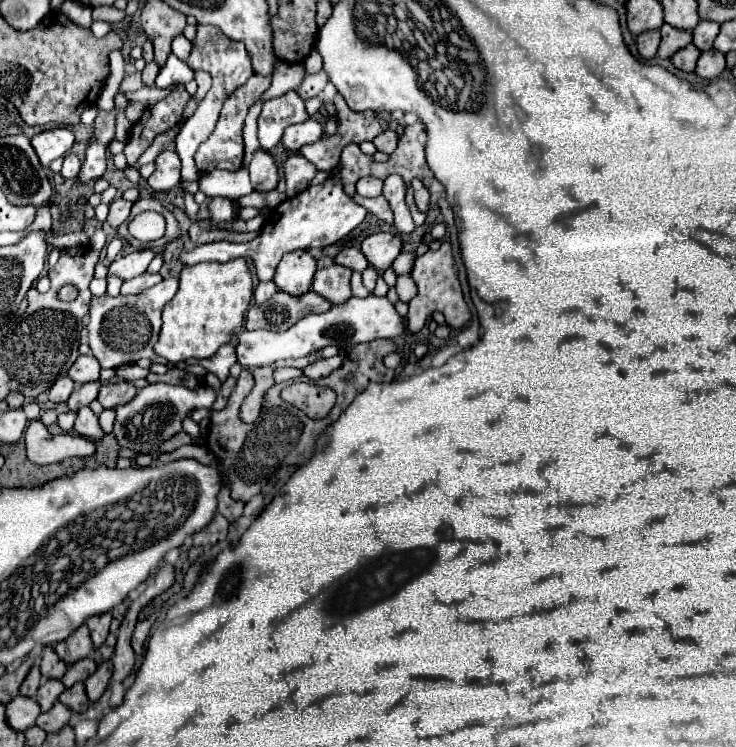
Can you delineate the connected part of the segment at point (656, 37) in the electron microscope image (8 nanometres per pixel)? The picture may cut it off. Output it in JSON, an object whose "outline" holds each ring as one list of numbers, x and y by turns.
{"outline":[[660,30,642,32,642,34,636,38,636,44,638,44,638,52,640,52,644,58,654,58,654,56,656,56,656,50,658,50,658,44,660,44]]}

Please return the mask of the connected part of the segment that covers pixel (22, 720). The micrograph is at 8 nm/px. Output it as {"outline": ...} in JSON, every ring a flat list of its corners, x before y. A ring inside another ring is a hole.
{"outline":[[16,696,10,704,6,704,6,718,8,718,8,724,14,728,14,730,26,730,30,726,34,726,38,714,40,714,40,706,34,698,28,698,28,696]]}

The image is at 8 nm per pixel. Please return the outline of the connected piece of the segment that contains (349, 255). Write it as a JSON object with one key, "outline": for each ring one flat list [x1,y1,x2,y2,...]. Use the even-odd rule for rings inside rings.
{"outline":[[344,248,338,256,336,256,336,262,346,266,346,268,352,268,352,270,358,270,358,272,364,272,368,268,366,264,366,256,362,256,362,250,360,248]]}

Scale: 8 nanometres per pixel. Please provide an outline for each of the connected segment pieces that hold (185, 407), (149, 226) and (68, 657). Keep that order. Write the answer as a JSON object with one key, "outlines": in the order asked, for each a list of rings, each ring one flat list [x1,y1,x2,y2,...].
{"outlines":[[[150,384,142,388,130,402,116,406,116,420,114,420,114,438,118,440,120,448,128,448,136,454,150,454,158,450,164,440,170,440,178,432,182,432,182,422,200,408,210,408,216,400,216,390,208,384,198,388,186,386,172,386,172,384]],[[142,212,128,224,130,234,140,242,152,242,164,236,166,222,158,212]],[[86,624,78,630,74,630,66,640,56,644,56,654,66,662,66,664,74,664,86,656,90,656,94,650,92,640,90,640,90,632,86,628]]]}

